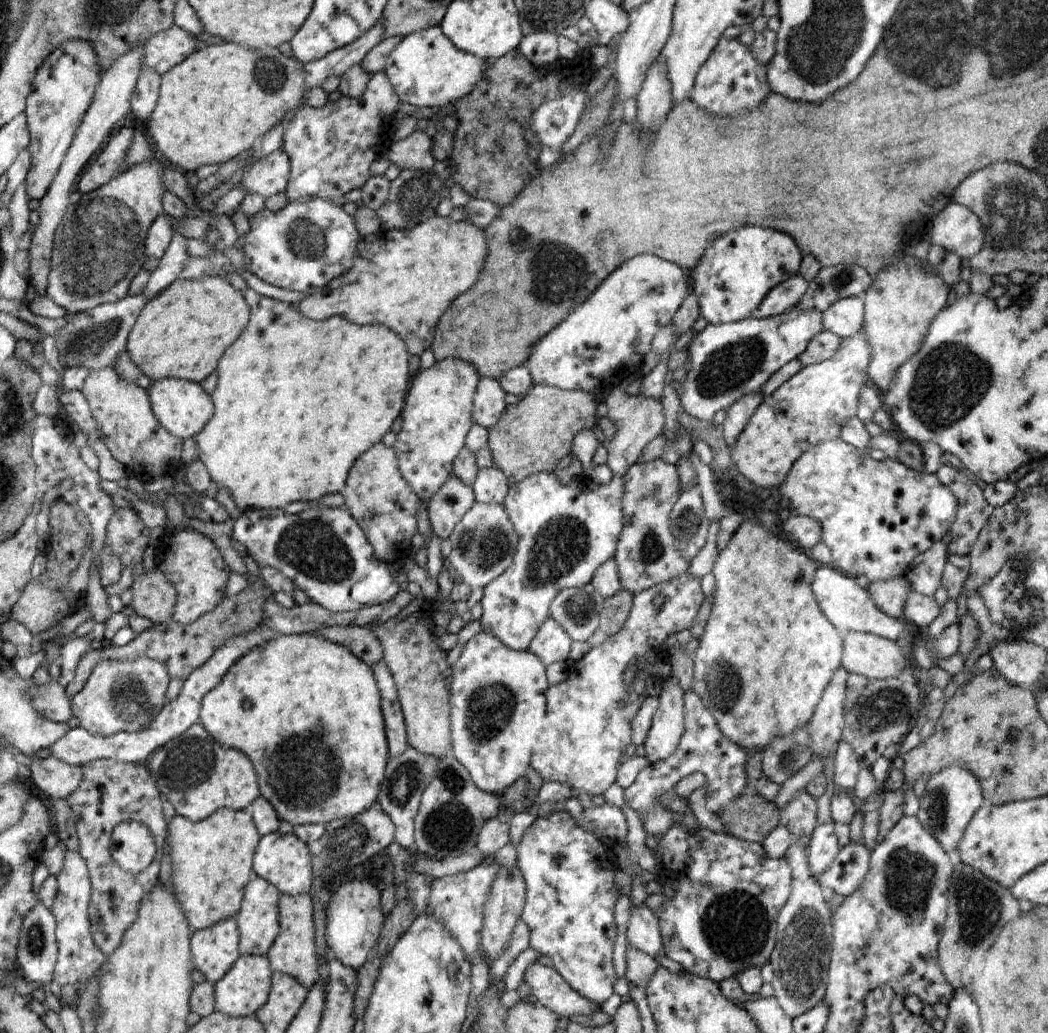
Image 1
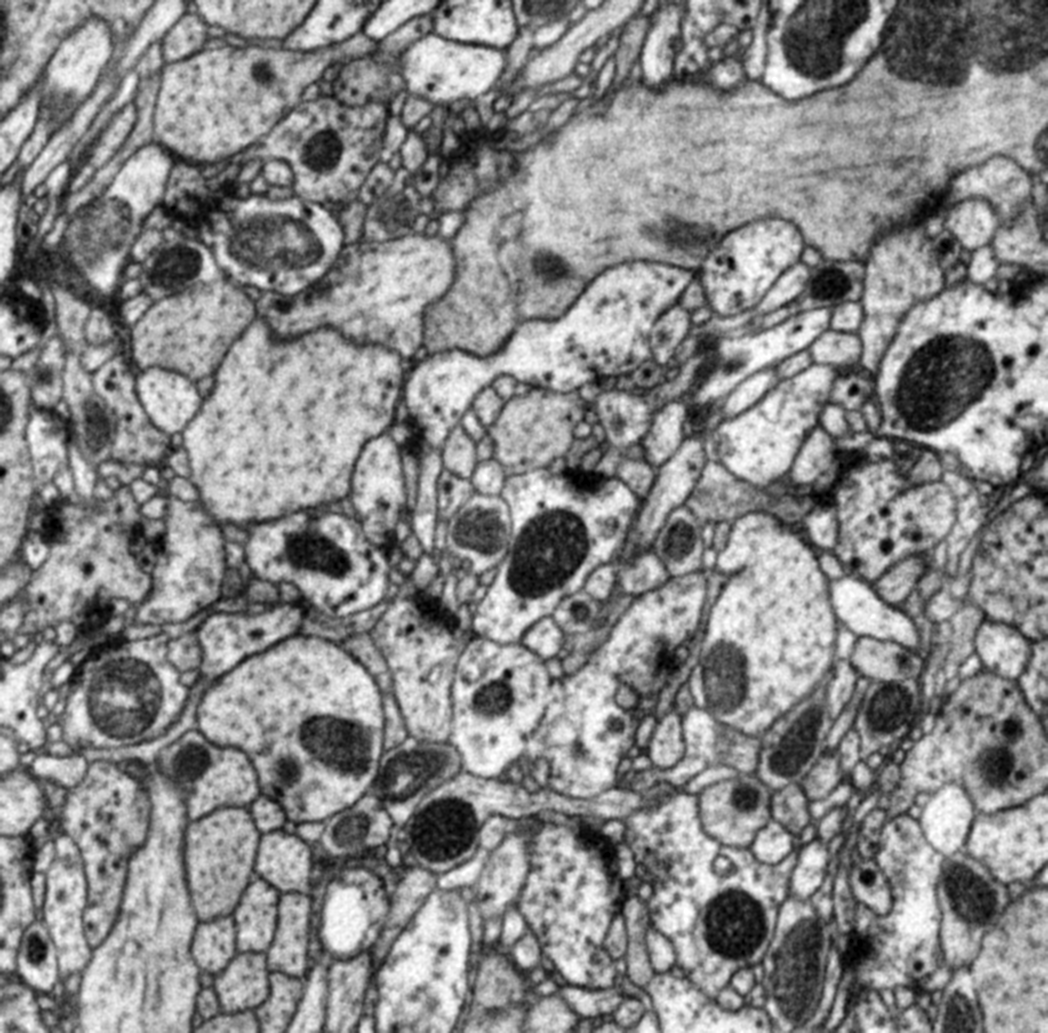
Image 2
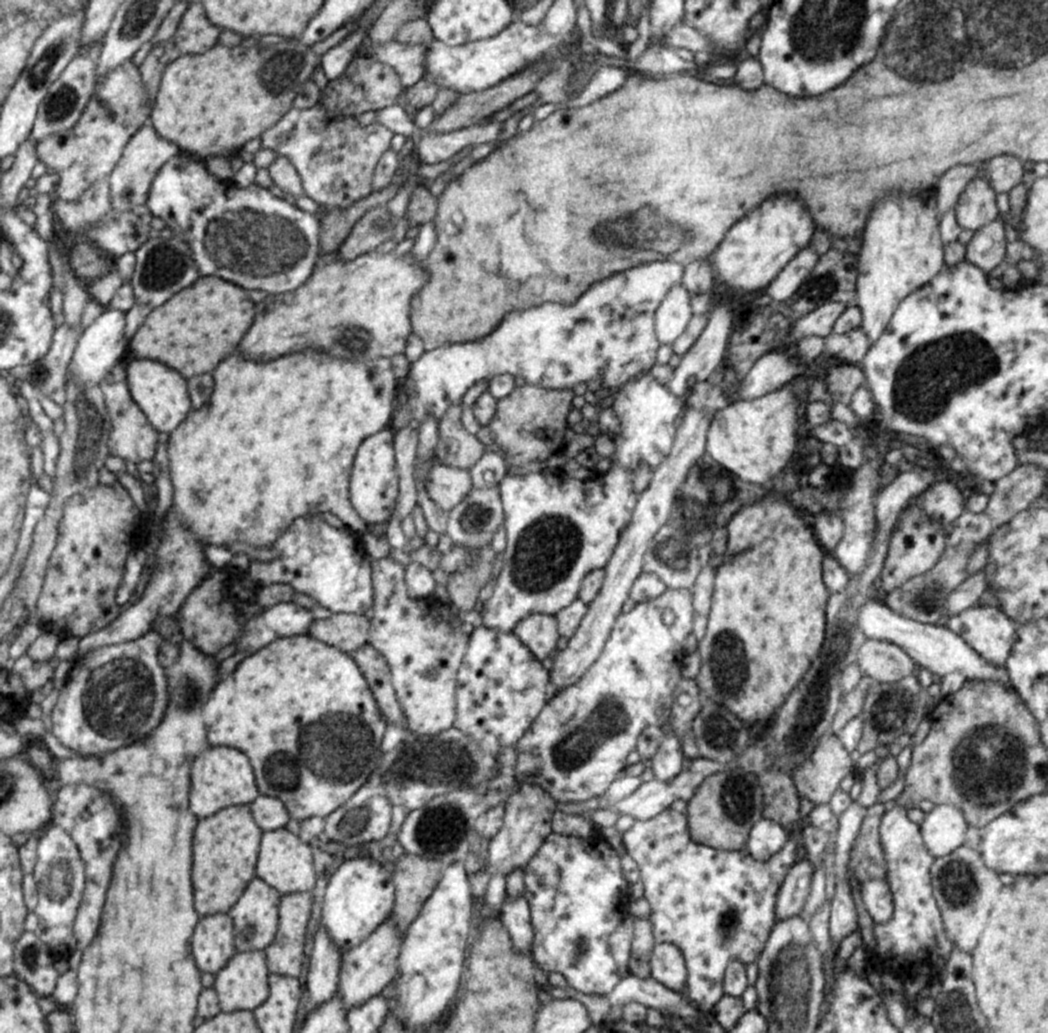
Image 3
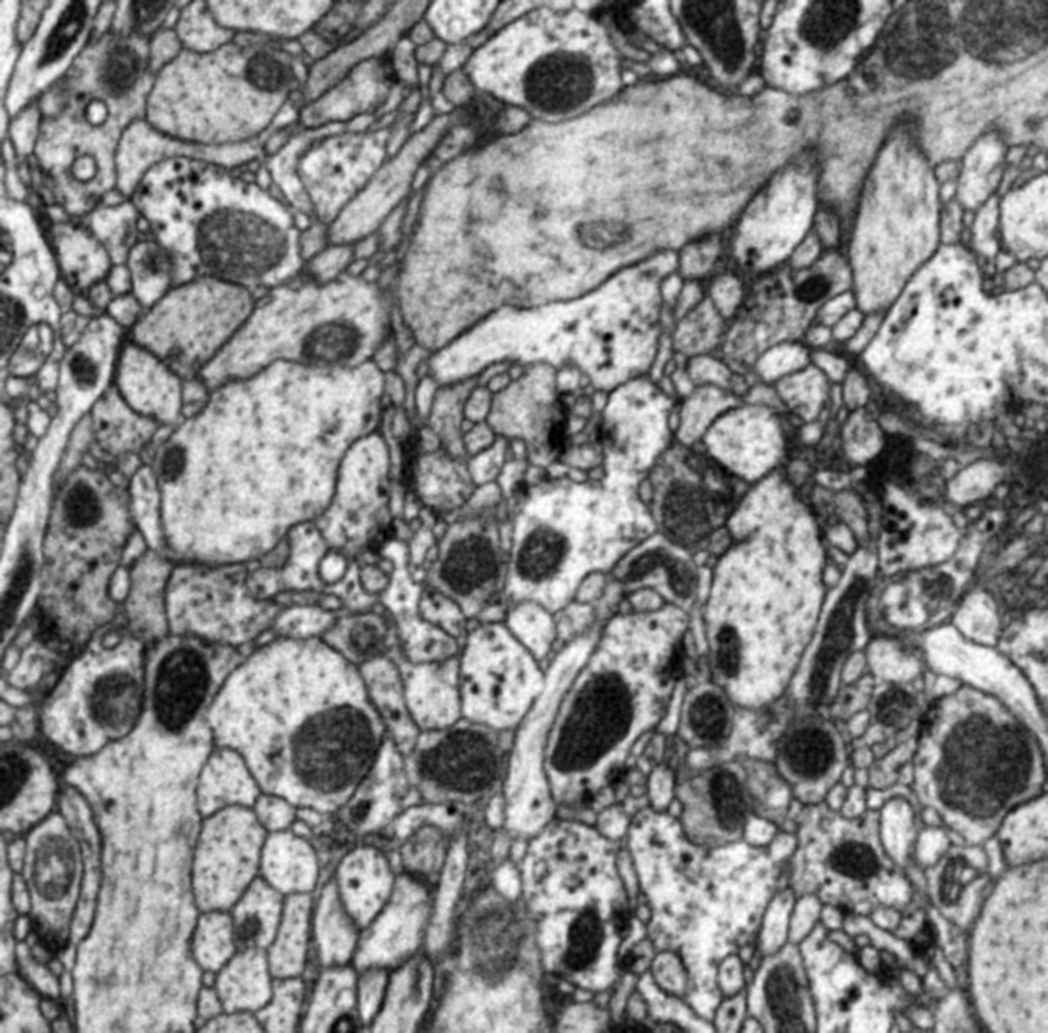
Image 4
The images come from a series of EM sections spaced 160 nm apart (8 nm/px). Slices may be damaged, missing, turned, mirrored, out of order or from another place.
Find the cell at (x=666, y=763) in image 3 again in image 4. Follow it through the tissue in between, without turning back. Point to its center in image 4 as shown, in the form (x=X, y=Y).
(x=660, y=793)

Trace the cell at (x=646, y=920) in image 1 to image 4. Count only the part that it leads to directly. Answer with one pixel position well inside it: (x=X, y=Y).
(x=667, y=968)

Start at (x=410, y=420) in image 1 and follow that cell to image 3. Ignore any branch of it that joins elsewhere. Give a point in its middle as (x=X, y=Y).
(x=611, y=331)

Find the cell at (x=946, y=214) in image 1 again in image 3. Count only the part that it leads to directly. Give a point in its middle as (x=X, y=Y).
(x=977, y=207)

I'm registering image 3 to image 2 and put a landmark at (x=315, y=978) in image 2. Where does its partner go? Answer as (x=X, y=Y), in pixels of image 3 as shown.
(x=315, y=978)

